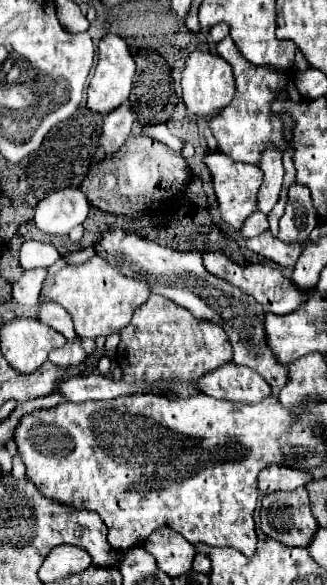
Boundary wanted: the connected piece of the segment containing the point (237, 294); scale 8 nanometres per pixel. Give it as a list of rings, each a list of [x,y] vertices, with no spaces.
[[[122,234],[122,254],[118,246],[118,254],[110,266],[118,268],[124,276],[130,276],[134,280],[142,280],[150,284],[154,294],[166,296],[178,306],[184,306],[190,310],[196,318],[210,320],[214,324],[220,324],[224,332],[230,336],[230,344],[234,346],[234,362],[248,366],[262,374],[272,390],[280,390],[286,384],[286,366],[278,364],[272,356],[266,340],[264,340],[264,308],[258,304],[250,294],[234,288],[230,282],[212,276],[202,266],[202,252],[178,252],[166,246],[160,246],[152,240],[146,240],[138,234]]]

